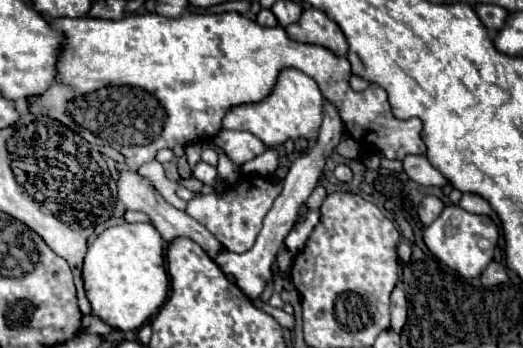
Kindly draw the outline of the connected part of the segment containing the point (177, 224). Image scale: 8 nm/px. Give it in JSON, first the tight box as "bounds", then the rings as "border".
{"bounds":[118,170,222,258],"border":[[[128,170],[128,172],[122,172],[122,174],[120,174],[120,178],[118,178],[118,198],[124,202],[124,206],[126,206],[128,210],[138,210],[138,212],[148,214],[152,226],[160,232],[160,236],[162,236],[166,242],[170,242],[170,240],[176,238],[176,236],[188,236],[188,238],[192,238],[194,242],[198,242],[212,258],[222,250],[222,244],[220,244],[198,220],[194,220],[194,218],[190,218],[186,212],[180,212],[180,210],[176,210],[174,206],[170,206],[170,204],[154,190],[154,186],[152,186],[146,178],[138,176],[138,172]]]}

